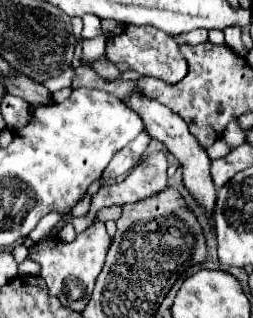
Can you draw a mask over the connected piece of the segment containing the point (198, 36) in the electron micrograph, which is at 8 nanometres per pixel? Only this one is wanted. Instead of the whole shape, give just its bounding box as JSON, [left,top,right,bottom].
[174,30,208,44]

